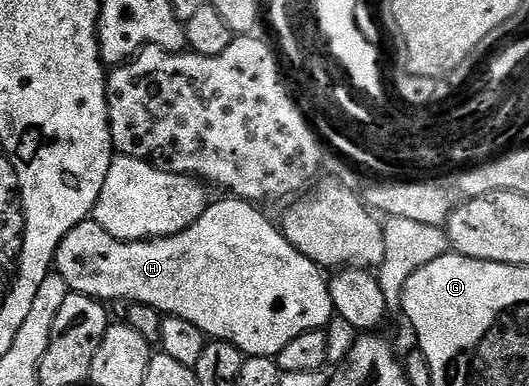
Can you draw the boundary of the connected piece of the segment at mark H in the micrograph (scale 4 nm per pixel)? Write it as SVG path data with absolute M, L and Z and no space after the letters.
M236 199L225 200L229 201L214 200L210 203L203 211L203 215L199 215L199 219L195 219L195 223L191 223L191 227L187 227L170 237L156 237L150 241L120 241L111 235L107 235L107 231L103 231L103 227L99 227L96 221L92 219L80 221L61 240L61 246L57 248L56 272L61 274L61 277L69 285L72 292L82 293L88 297L96 297L102 303L112 303L115 301L147 303L147 307L155 307L162 315L187 319L187 323L195 323L195 327L199 327L199 331L203 331L206 338L231 343L245 357L276 358L277 353L283 351L283 347L287 347L287 343L291 343L291 339L295 339L295 335L303 335L303 331L311 331L312 329L325 329L329 322L333 320L335 310L333 300L329 294L329 281L327 277L321 274L324 272L322 272L314 261L307 259L298 249L291 247L291 243L287 243L287 239L281 233L280 228L274 222L272 225L257 210L260 208L256 204Z

